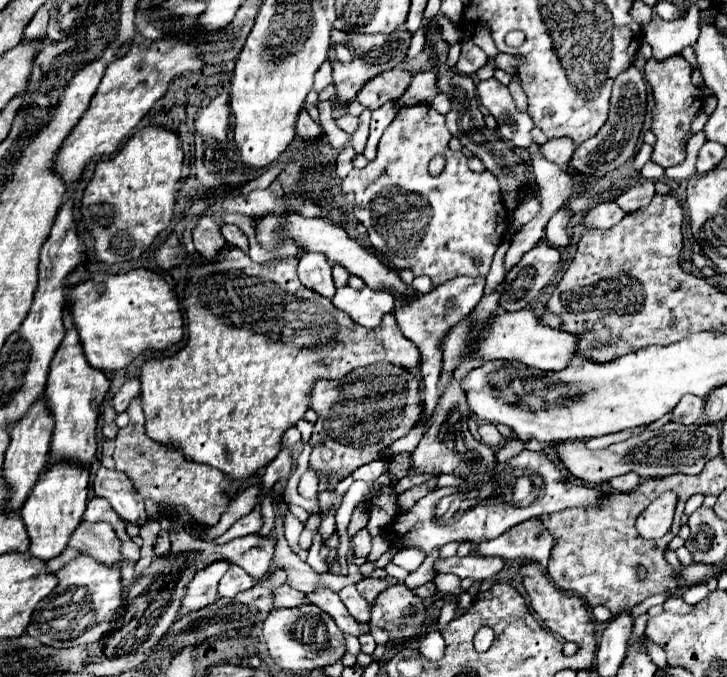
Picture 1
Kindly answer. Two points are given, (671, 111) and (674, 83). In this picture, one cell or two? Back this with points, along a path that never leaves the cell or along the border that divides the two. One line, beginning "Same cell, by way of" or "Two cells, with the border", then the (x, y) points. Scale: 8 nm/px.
Same cell, by way of (665, 96)

